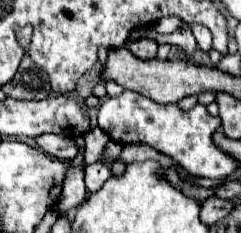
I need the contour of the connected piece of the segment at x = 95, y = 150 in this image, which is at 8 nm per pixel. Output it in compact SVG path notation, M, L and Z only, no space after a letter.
M98 126L96 128L92 128L87 134L85 134L85 142L86 142L86 164L92 164L92 162L96 162L98 158L100 158L100 154L102 154L102 150L104 150L104 146L106 146L106 142L108 142L110 138L104 134L104 130L100 130Z

